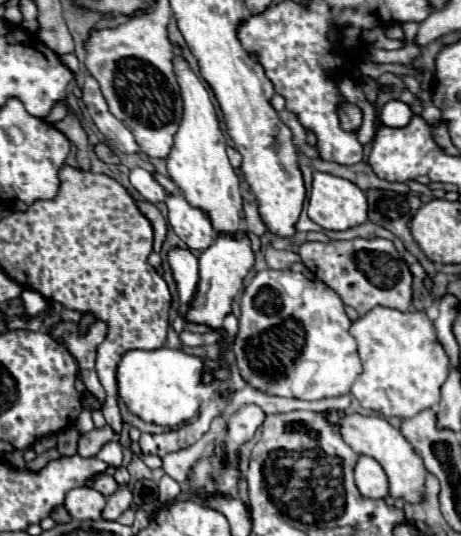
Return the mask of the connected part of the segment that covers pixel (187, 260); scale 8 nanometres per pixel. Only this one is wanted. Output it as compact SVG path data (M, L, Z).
M174 249L168 255L170 267L174 271L174 279L178 285L180 301L182 301L182 315L188 309L188 303L192 295L196 293L196 283L198 283L198 259L188 251L188 249Z

